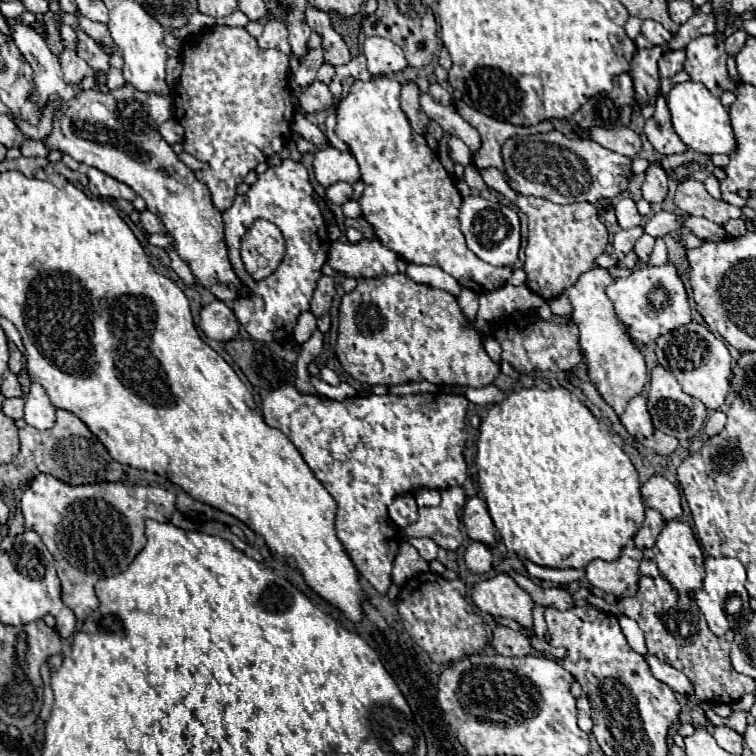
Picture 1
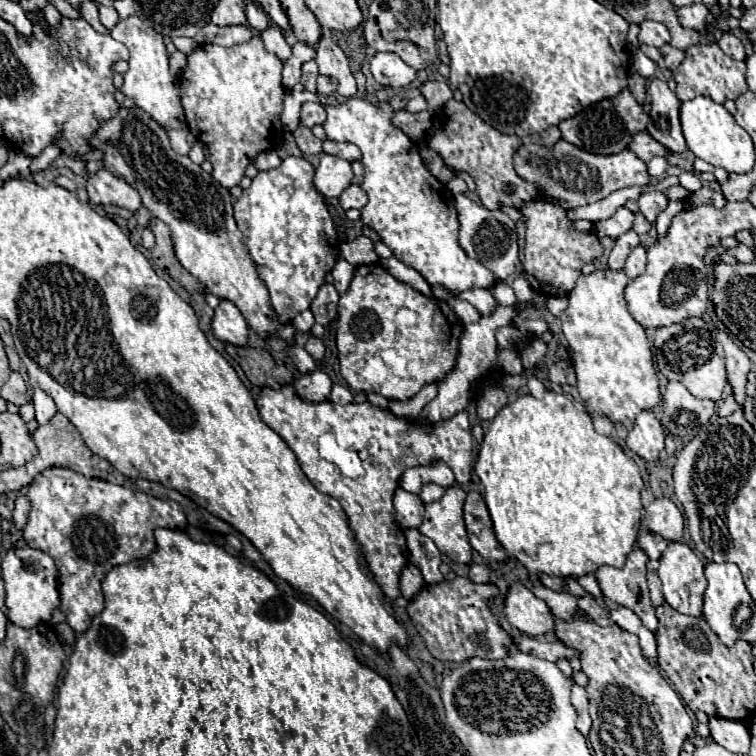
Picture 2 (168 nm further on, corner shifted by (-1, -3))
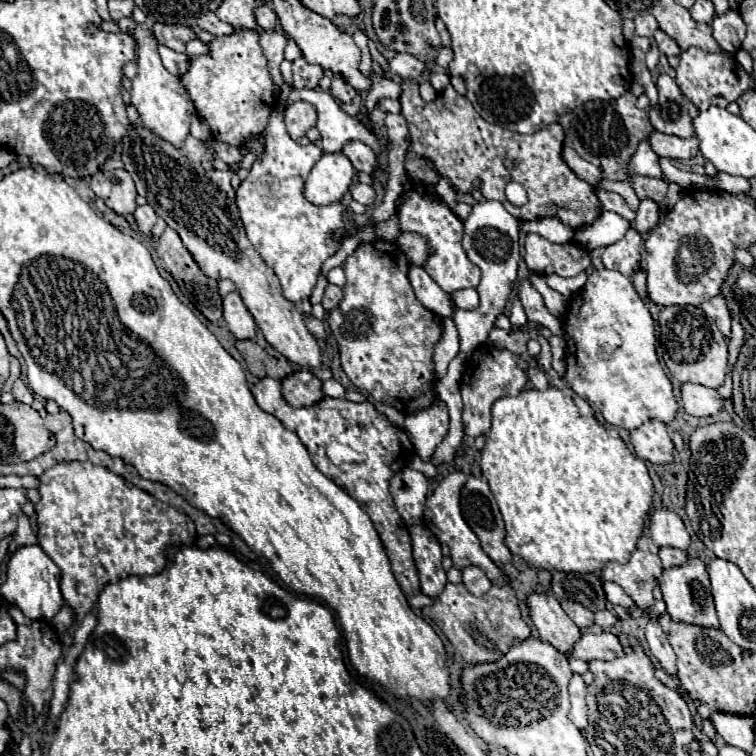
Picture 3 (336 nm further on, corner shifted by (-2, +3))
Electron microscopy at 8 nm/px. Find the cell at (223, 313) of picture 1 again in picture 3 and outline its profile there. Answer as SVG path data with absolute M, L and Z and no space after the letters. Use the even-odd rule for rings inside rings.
M230 292L224 298L224 320L230 328L230 332L238 340L246 340L246 338L256 336L256 322L252 318L252 314L248 312L248 308L244 306L238 292Z

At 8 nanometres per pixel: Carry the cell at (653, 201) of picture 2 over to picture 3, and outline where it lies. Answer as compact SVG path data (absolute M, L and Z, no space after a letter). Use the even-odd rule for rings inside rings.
M642 200L640 208L636 212L636 218L634 218L634 222L630 226L636 232L646 234L646 232L650 232L658 224L658 220L660 220L658 218L658 204L654 200Z

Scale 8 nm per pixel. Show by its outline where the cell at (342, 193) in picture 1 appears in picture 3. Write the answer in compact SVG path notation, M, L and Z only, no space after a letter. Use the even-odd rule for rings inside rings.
M352 184L350 186L350 194L356 202L364 204L364 206L370 206L376 202L376 192L372 186L366 186L366 184Z

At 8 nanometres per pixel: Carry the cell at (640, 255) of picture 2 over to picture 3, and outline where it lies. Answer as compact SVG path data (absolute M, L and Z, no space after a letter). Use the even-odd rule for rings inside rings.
M640 268L640 270L636 270L636 274L634 274L632 282L634 282L634 288L636 288L638 296L646 302L646 300L648 300L648 292L646 292L646 272L644 272L642 268Z

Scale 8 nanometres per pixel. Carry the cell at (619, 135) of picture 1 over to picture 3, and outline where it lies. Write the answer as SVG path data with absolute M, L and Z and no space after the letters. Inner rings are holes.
M652 132L648 140L650 140L650 144L658 156L674 158L674 160L694 158L700 150L700 142L696 140L696 136L678 138L678 136L668 136L662 132Z

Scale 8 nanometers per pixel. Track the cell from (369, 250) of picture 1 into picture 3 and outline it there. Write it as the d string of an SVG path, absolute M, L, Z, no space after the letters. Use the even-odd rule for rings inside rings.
M410 266L408 272L410 284L414 288L414 294L418 298L418 302L428 308L430 312L434 312L436 316L444 318L444 316L452 316L454 312L454 304L450 300L450 294L446 294L430 276L428 272L424 272L424 268L420 266Z

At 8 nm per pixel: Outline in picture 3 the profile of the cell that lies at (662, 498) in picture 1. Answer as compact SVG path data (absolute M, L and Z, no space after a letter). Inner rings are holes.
M658 508L650 516L650 538L652 542L662 546L672 546L678 550L688 550L690 546L690 534L680 520L676 512L670 512L666 508Z

